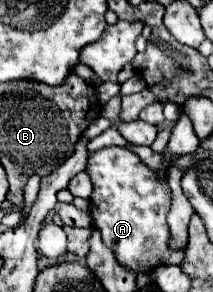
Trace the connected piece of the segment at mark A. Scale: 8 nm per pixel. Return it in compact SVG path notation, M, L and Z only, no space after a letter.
M104 147L90 159L86 173L94 183L92 221L100 231L102 241L118 257L118 263L132 269L136 275L148 275L160 265L182 265L186 251L172 249L172 233L166 215L172 205L172 189L166 179L144 165L128 147Z

